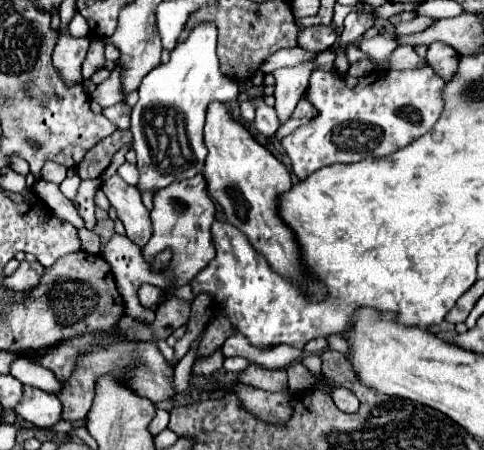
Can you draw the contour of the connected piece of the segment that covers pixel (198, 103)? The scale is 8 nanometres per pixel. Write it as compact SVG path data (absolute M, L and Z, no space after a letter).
M203 22L191 28L187 40L179 42L175 50L171 52L171 60L167 64L159 64L153 68L139 86L139 100L133 106L131 114L131 132L133 132L133 150L137 152L137 168L139 168L139 184L137 188L143 190L159 190L169 186L171 182L191 178L199 172L203 172L207 148L203 144L203 124L205 124L205 112L209 102L231 102L237 98L239 88L235 80L229 80L229 76L221 76L219 60L217 60L217 26L213 22Z

